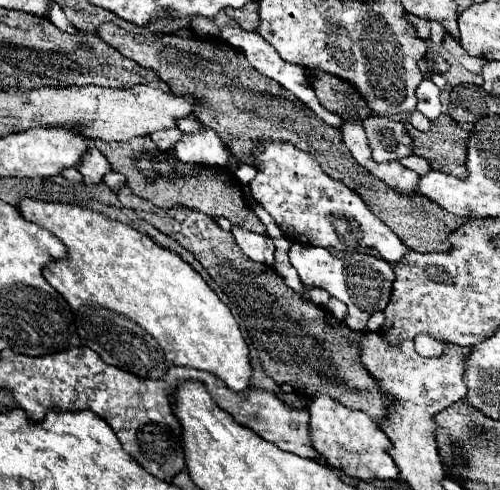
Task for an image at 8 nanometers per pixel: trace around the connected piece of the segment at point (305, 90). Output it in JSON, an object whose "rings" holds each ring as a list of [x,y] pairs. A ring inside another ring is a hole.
{"rings":[[[226,25],[226,27],[222,27],[220,31],[222,31],[222,37],[224,37],[232,47],[236,47],[240,53],[246,55],[246,59],[250,61],[250,65],[254,65],[254,69],[258,69],[258,73],[268,75],[270,79],[278,81],[284,89],[292,91],[306,107],[310,107],[318,117],[322,117],[322,121],[326,121],[326,125],[332,125],[332,127],[336,127],[336,129],[342,127],[342,117],[340,117],[340,115],[334,115],[334,113],[330,113],[330,111],[326,111],[326,109],[320,105],[318,97],[314,95],[314,91],[312,91],[310,83],[308,83],[308,73],[306,73],[306,69],[302,69],[300,65],[294,65],[294,63],[288,63],[288,61],[280,59],[280,55],[276,53],[276,49],[274,49],[266,39],[258,37],[258,33],[244,31],[244,29],[240,29],[238,25]]]}

